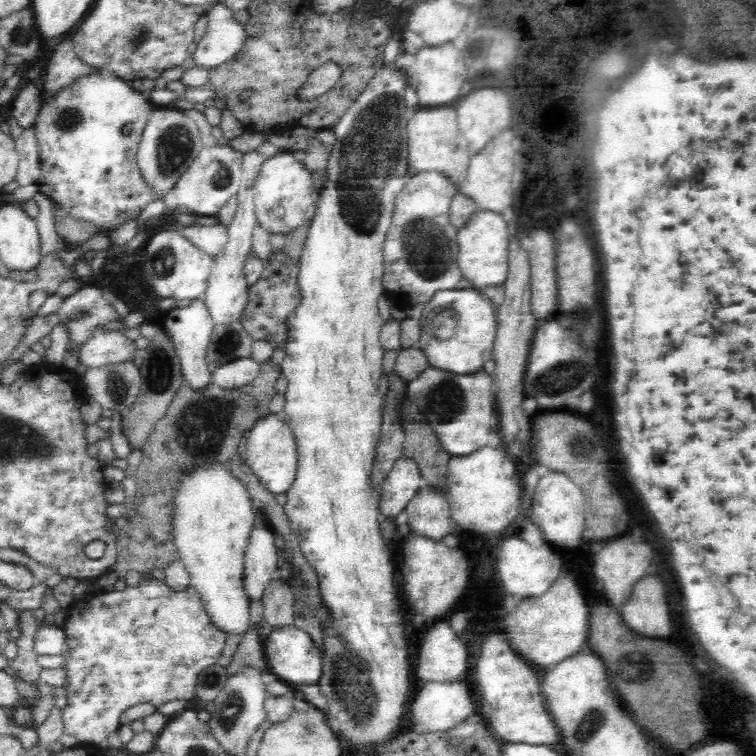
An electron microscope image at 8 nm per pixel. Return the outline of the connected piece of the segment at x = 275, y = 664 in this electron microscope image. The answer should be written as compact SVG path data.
M293 624L282 625L263 638L263 645L268 672L292 684L317 684L322 674L322 654L306 631Z

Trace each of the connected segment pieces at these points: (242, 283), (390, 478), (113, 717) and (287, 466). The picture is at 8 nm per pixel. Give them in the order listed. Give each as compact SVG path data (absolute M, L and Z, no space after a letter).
M257 150L244 153L242 157L241 185L237 192L239 204L232 222L228 225L228 242L225 249L214 260L214 266L207 280L207 289L203 296L215 325L227 325L240 319L248 304L249 284L247 283L243 267L246 263L246 256L248 256L248 252L251 250L253 230L259 225L255 215L252 188L262 163L266 159Z
M400 456L380 486L379 511L382 517L395 518L423 483L418 464L410 457Z
M151 576L142 578L138 586L83 598L66 609L68 618L62 627L67 638L78 640L78 647L66 655L67 663L63 668L66 670L63 687L68 700L62 710L64 730L76 736L80 744L102 750L109 746L110 732L119 730L120 714L127 708L142 703L159 707L171 700L187 701L195 696L198 675L210 665L216 665L227 637L210 621L199 592L192 585L176 592Z
M270 413L258 419L249 430L245 445L249 468L271 494L284 494L292 488L297 474L298 453L293 432L284 422L283 416Z

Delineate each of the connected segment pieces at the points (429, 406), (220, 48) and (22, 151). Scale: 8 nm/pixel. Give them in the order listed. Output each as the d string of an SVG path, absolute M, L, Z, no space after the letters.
M429 366L414 380L407 382L406 398L425 416L424 420L437 434L442 448L451 456L458 457L488 444L488 436L499 421L494 394L493 379L485 370L473 374L454 374Z
M217 1L206 8L207 32L198 40L194 62L208 69L232 60L247 43L246 26L235 18L226 2Z
M36 126L24 129L22 136L14 143L19 156L18 170L14 180L18 183L18 186L36 184L41 176Z

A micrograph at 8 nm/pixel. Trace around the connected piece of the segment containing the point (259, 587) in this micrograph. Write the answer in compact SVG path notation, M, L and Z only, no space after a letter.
M267 524L253 528L250 534L249 544L245 549L243 584L250 601L260 601L266 584L280 577L275 535Z

